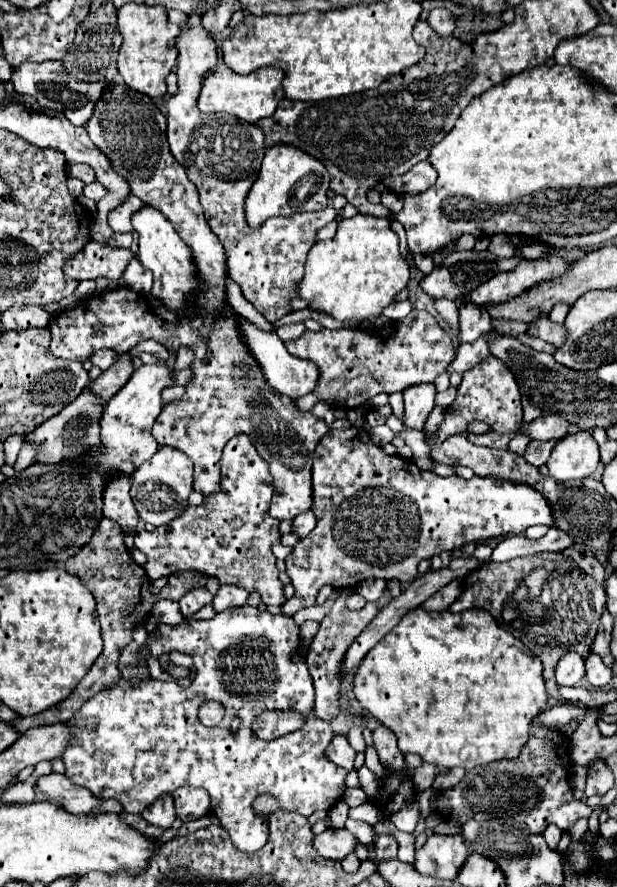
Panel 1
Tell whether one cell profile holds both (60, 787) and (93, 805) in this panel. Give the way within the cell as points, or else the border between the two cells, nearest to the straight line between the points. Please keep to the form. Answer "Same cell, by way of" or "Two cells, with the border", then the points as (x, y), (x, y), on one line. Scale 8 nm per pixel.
Same cell, by way of (76, 794)

